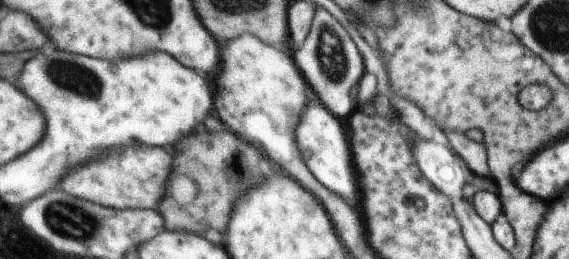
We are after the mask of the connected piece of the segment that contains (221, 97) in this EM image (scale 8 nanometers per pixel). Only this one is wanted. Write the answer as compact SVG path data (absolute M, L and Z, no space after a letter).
M246 33L224 42L221 55L224 63L214 75L216 89L213 87L213 91L218 91L218 95L215 95L213 115L218 115L218 120L226 129L242 135L242 139L248 143L254 143L254 147L258 147L258 151L262 149L264 155L270 155L270 161L274 161L286 175L316 195L323 204L326 203L326 211L330 211L330 217L334 223L338 223L338 229L348 243L362 243L358 219L352 209L344 199L324 187L302 161L296 143L296 127L301 111L308 105L306 96L310 92L304 87L305 79L296 63L292 63L284 51L268 47L268 44L258 41L254 35Z

